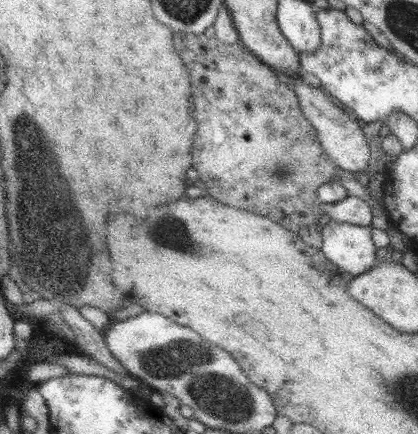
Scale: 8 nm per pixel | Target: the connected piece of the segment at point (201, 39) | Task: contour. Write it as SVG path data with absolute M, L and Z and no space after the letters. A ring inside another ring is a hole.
M179 31L174 32L172 35L172 42L173 42L173 47L174 50L177 52L177 55L179 58L181 58L181 61L183 62L183 65L187 68L188 74L189 74L189 81L191 85L191 102L193 102L193 117L195 120L197 120L197 131L195 131L195 135L193 135L193 147L191 147L191 155L195 155L195 171L199 173L199 179L205 183L205 197L213 198L216 199L217 201L224 203L225 205L231 206L231 207L236 207L237 209L242 209L242 210L247 210L248 212L254 213L255 215L260 215L266 218L271 219L271 221L277 223L277 225L281 225L281 227L285 227L284 229L287 229L288 231L291 231L293 233L296 233L299 228L305 228L305 227L317 227L317 219L319 217L319 205L320 201L318 200L318 197L316 196L316 189L320 186L323 185L323 183L327 182L329 179L335 178L336 177L336 172L338 172L338 169L334 162L328 157L327 153L325 153L325 150L321 147L320 141L319 141L319 136L317 135L317 132L315 131L315 128L311 125L311 122L307 121L305 119L305 116L301 113L301 108L299 107L299 104L297 103L297 97L295 96L294 91L287 86L285 83L284 79L280 75L278 75L273 69L271 69L269 66L265 65L262 61L259 61L255 55L253 55L248 49L245 49L245 46L241 44L240 42L237 43L221 43L218 39L215 39L215 37L206 37L203 33L201 35L193 35L189 33L181 33ZM247 173L251 175L253 173L253 179L257 179L259 183L263 181L271 181L271 183L275 183L277 181L277 187L273 187L273 213L255 213L255 199L245 199L245 177L247 177Z

